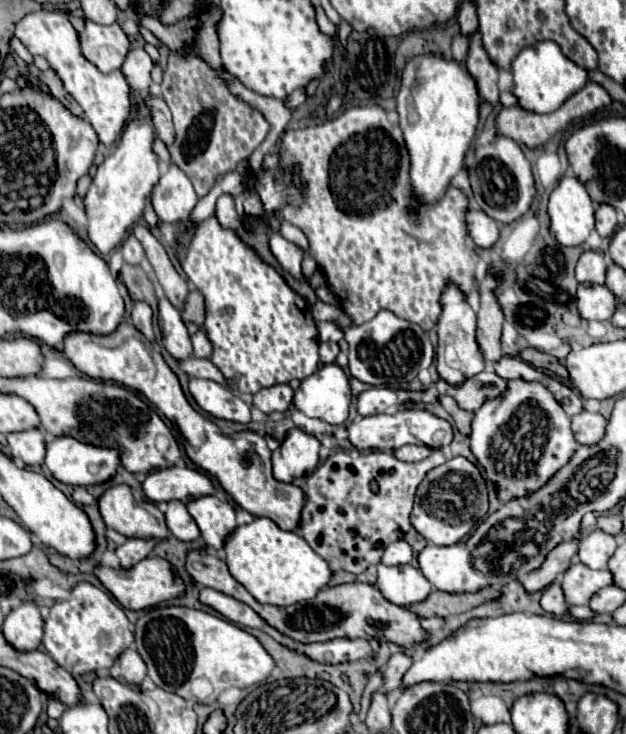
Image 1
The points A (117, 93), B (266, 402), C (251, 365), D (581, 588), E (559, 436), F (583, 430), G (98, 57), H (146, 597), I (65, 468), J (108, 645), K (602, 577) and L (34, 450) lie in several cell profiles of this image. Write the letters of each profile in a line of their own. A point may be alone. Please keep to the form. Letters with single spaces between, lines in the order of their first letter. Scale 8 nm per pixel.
A
B
C
D K
E
F
G
H
I
J
L

